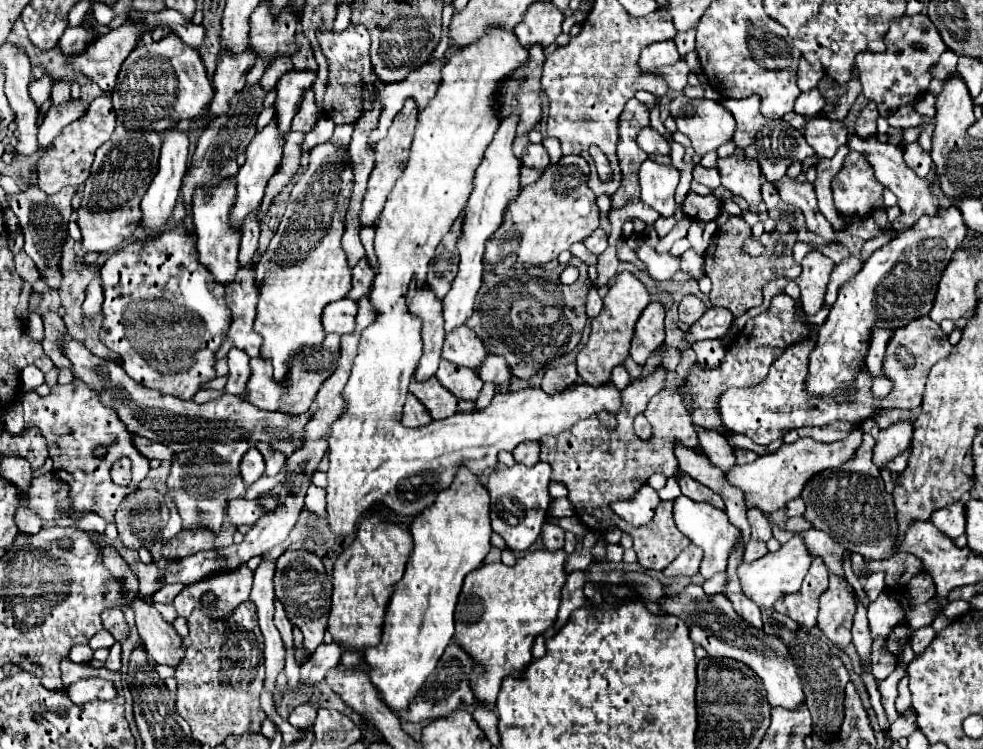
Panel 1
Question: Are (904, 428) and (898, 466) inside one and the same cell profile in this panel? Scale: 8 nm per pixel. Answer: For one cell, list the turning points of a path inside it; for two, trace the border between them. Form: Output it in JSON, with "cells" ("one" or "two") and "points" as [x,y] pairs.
{"cells":"two","points":[[885,469],[885,467],[892,460],[894,460],[896,456],[899,456],[900,454],[902,454],[902,452],[911,449]]}

